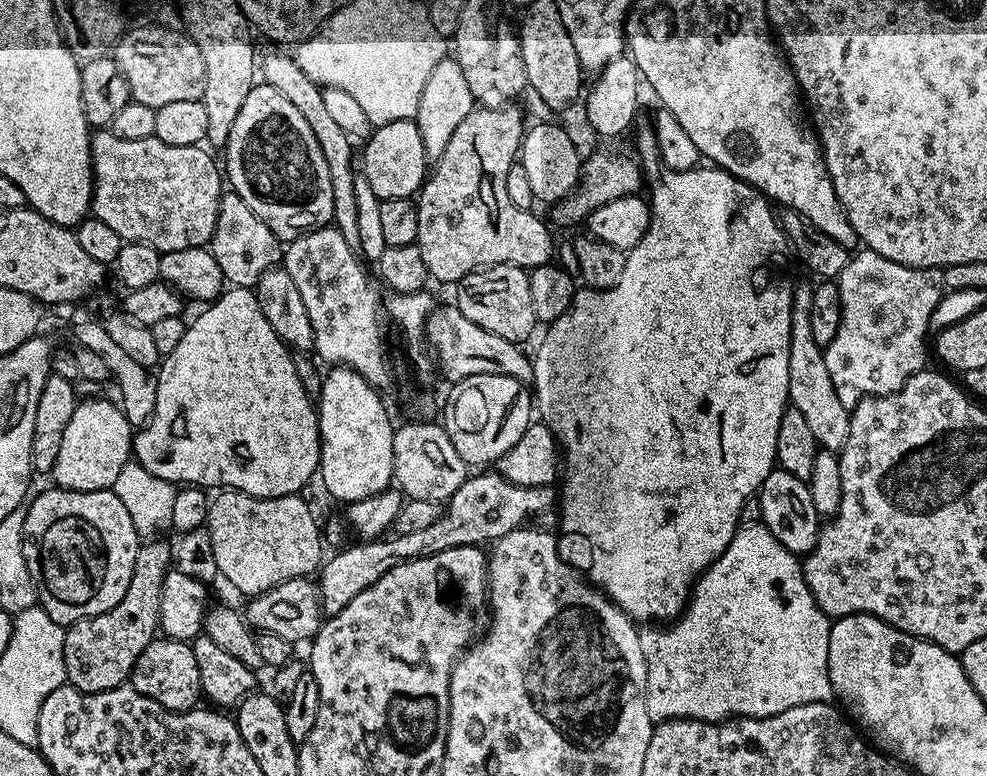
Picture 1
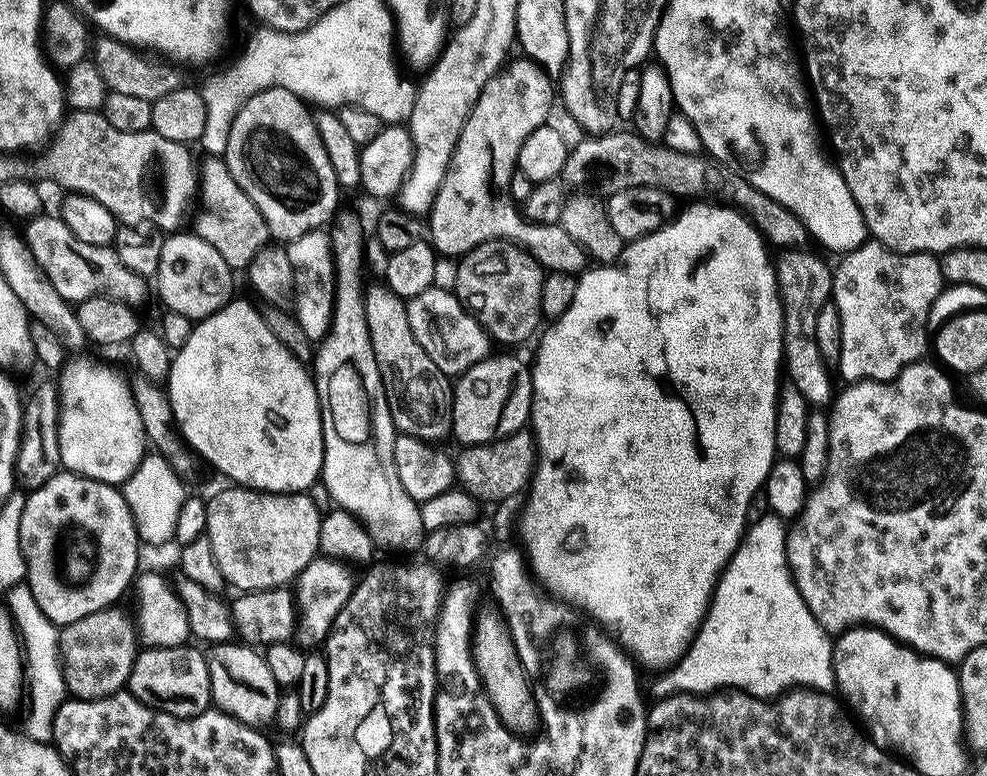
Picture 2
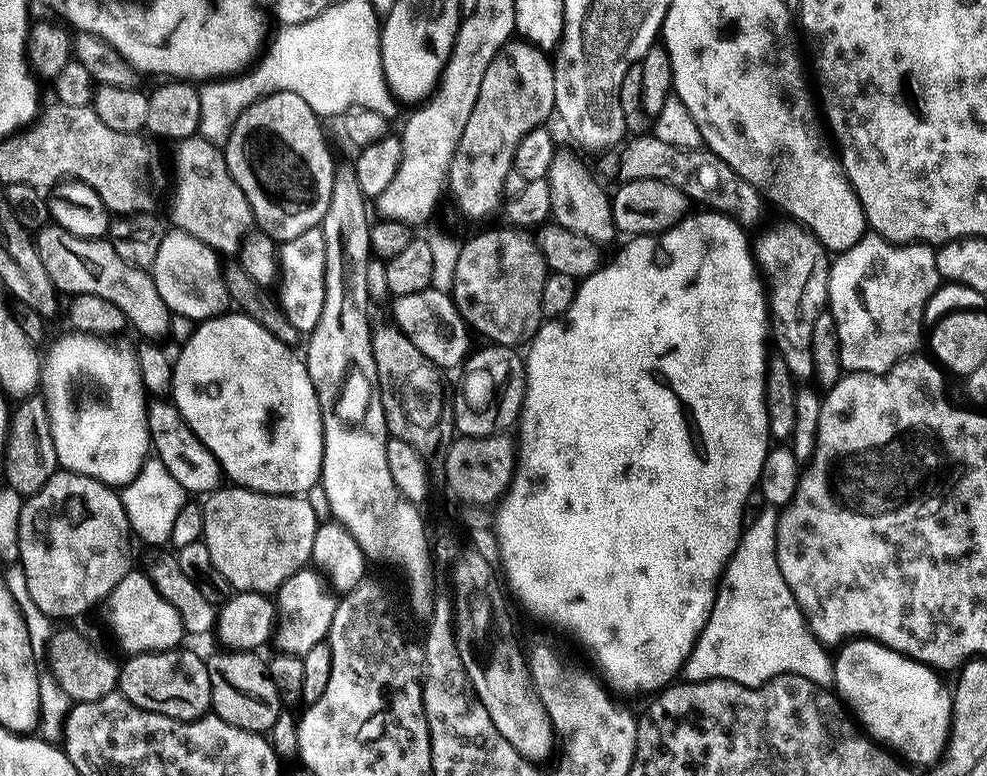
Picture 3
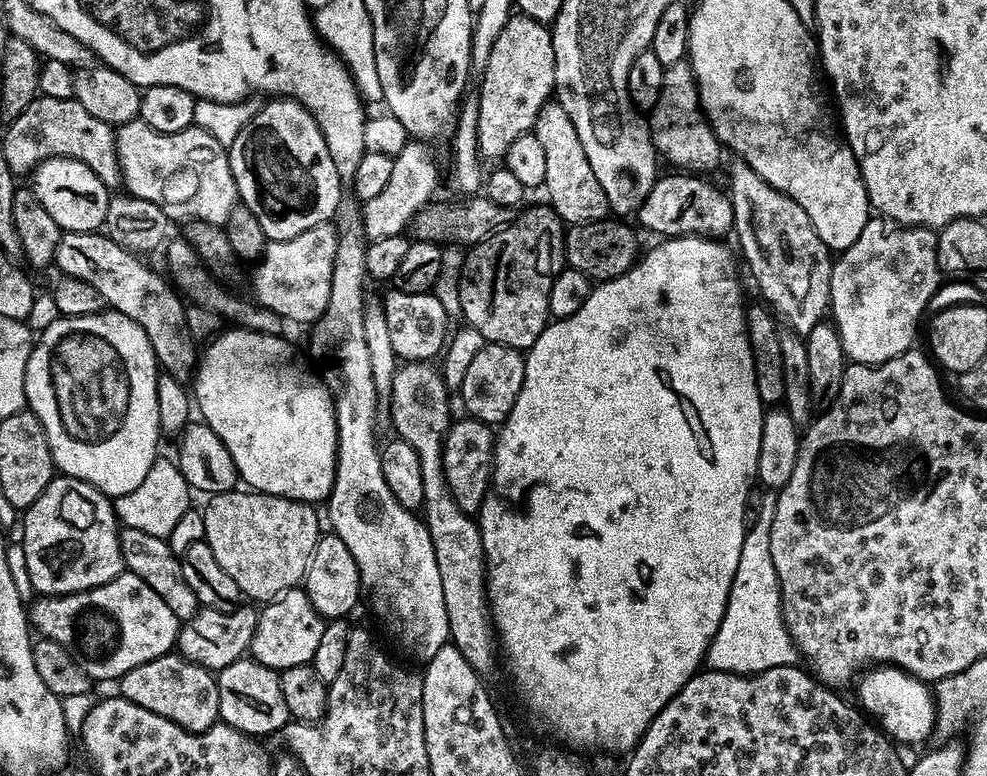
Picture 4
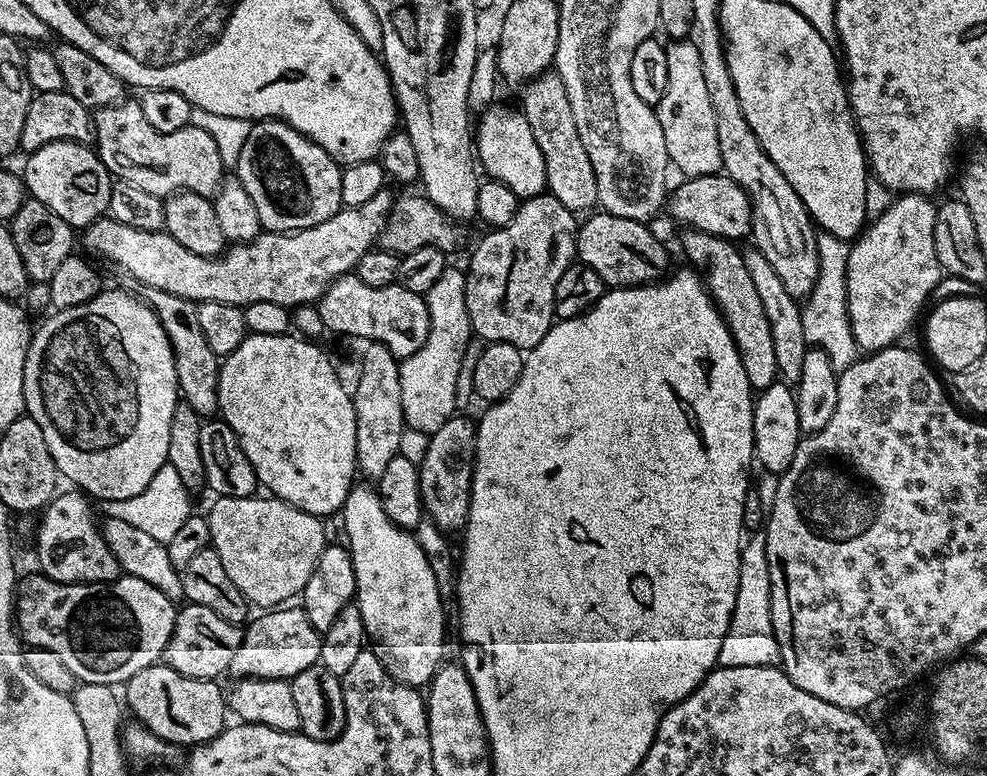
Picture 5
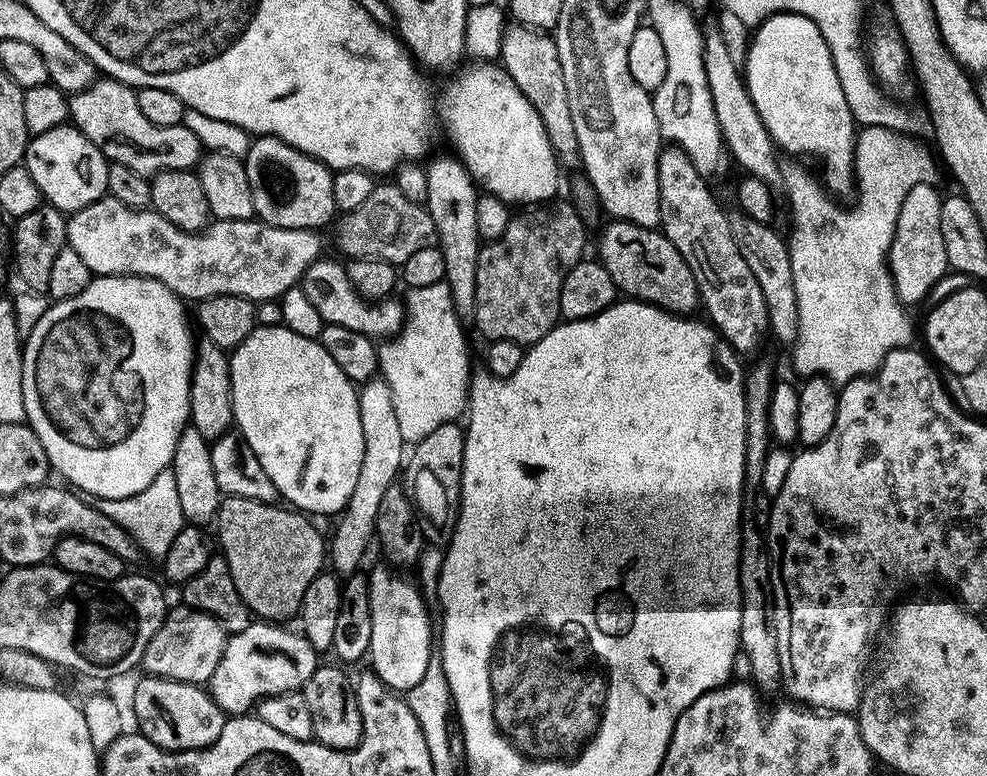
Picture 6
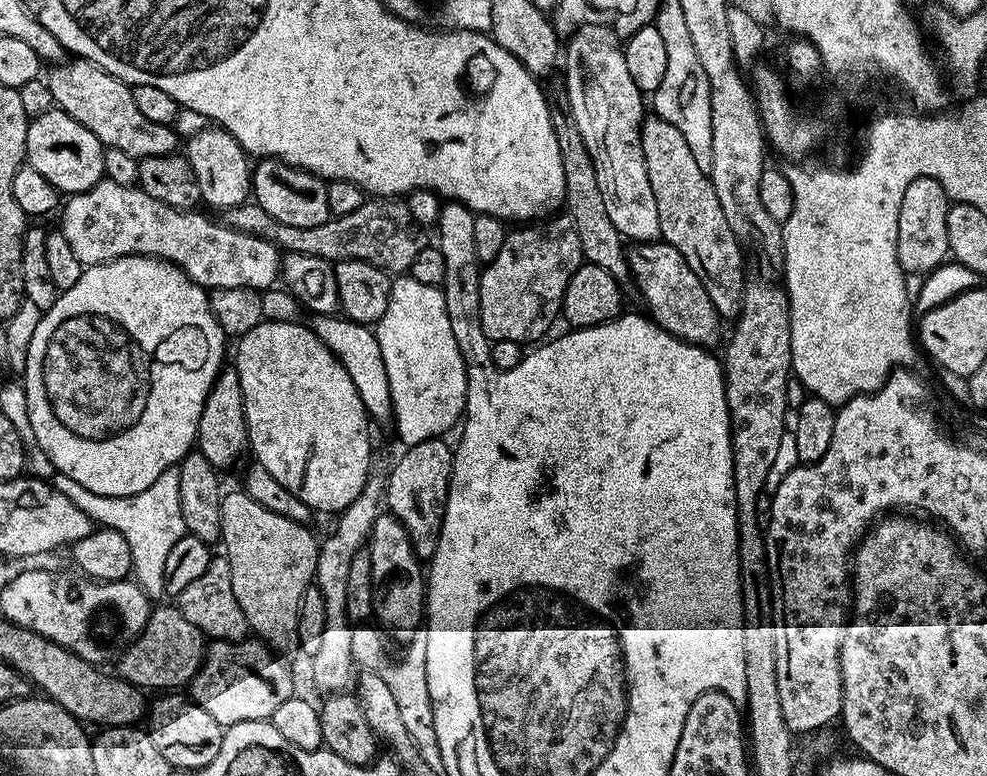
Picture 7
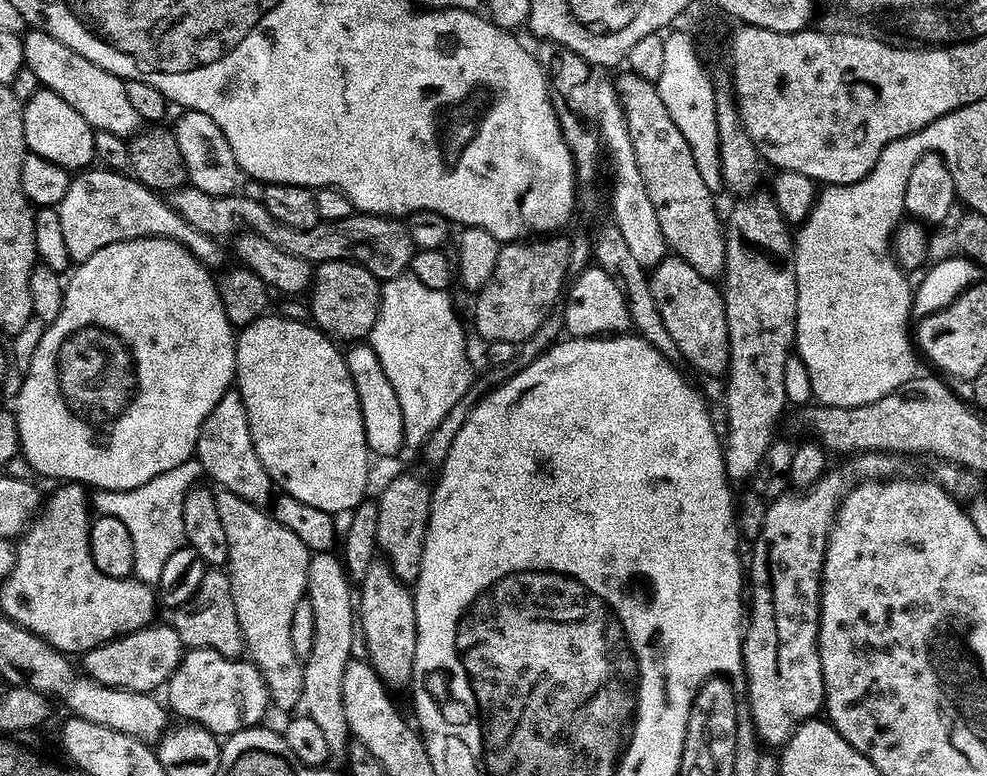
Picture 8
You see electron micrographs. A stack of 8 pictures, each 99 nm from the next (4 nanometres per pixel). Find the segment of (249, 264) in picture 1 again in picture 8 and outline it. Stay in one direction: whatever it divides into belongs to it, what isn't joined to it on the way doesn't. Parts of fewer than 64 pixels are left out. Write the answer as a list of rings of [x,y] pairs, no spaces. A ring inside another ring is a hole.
[[[28,30],[23,33],[22,39],[24,67],[34,70],[43,87],[70,102],[70,106],[74,106],[74,110],[86,118],[93,130],[125,138],[136,135],[142,122],[138,114],[134,114],[134,105],[126,98],[126,86],[120,77],[102,70],[102,66],[94,66],[90,58],[82,58],[82,54],[66,46],[66,42],[58,42],[58,38],[45,32]]]

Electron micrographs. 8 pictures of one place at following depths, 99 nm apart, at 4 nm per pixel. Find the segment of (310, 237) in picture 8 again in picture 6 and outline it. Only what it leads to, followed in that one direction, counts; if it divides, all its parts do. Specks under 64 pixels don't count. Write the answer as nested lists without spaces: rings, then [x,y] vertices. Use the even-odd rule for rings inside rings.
[[[394,182],[377,183],[370,198],[366,198],[358,210],[343,213],[335,221],[335,228],[336,248],[341,252],[339,255],[348,260],[374,258],[399,266],[417,250],[426,250],[436,244],[434,218],[430,218],[427,207],[410,202]]]

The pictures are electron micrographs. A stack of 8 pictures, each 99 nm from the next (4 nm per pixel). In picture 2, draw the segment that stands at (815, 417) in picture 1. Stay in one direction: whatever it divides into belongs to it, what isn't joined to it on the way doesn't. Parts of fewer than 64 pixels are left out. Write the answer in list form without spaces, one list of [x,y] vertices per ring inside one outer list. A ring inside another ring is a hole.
[[[784,250],[775,261],[776,281],[780,287],[780,304],[784,307],[784,359],[787,379],[800,391],[809,405],[831,405],[834,400],[832,376],[828,373],[829,361],[822,358],[818,350],[818,338],[814,338],[814,326],[818,322],[818,310],[829,303],[832,295],[831,267],[827,268],[818,257],[808,250]]]

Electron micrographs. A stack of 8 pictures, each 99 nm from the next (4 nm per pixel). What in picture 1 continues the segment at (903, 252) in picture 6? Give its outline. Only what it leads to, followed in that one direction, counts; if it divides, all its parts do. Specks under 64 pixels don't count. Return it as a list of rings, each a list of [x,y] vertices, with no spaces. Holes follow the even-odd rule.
[[[860,250],[848,261],[846,270],[838,278],[842,294],[842,322],[834,342],[824,349],[826,370],[830,370],[830,382],[834,382],[834,391],[842,406],[855,408],[857,402],[868,396],[885,396],[899,392],[901,386],[911,376],[925,371],[924,339],[929,339],[929,322],[935,308],[946,295],[944,273],[938,268],[915,268],[890,262],[882,254]]]

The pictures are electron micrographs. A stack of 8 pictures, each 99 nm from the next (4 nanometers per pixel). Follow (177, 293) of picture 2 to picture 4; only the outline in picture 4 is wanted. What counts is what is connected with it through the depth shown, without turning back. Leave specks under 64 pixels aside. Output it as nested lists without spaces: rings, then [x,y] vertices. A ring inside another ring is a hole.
[[[183,238],[171,239],[164,248],[166,250],[166,264],[169,279],[180,294],[193,305],[204,307],[227,321],[232,320],[235,327],[240,327],[249,332],[264,333],[267,336],[280,336],[286,327],[284,318],[268,307],[262,307],[253,301],[246,302],[226,292],[225,288],[208,270],[199,265],[196,251]]]

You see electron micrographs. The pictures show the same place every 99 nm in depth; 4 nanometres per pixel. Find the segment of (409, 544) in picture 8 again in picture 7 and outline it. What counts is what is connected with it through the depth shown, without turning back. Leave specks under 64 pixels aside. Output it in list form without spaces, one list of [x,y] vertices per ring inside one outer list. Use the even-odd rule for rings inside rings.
[[[437,438],[407,445],[400,461],[386,476],[386,508],[402,522],[421,562],[431,561],[436,552],[440,527],[444,521],[444,503],[448,497],[448,479],[452,473],[453,449],[447,439]]]

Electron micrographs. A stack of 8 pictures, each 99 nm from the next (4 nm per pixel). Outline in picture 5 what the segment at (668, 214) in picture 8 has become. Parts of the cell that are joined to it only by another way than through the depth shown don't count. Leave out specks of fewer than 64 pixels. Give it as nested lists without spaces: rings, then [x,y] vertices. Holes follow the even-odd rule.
[[[695,230],[683,233],[680,244],[684,247],[684,256],[689,265],[700,273],[708,295],[713,304],[720,309],[722,318],[734,338],[734,346],[738,350],[738,358],[742,358],[742,370],[746,370],[746,378],[753,390],[769,388],[777,383],[778,363],[774,354],[773,335],[770,334],[769,319],[766,318],[765,307],[758,295],[753,279],[743,261],[743,251],[733,241],[723,240],[720,236],[706,234]]]

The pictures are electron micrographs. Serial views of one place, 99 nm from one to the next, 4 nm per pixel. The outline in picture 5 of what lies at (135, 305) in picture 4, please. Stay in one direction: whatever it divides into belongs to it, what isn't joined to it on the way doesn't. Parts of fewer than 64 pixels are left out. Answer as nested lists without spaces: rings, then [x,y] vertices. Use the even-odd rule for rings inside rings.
[[[147,289],[146,302],[154,310],[174,354],[174,370],[178,374],[178,386],[183,403],[190,406],[201,418],[208,418],[219,409],[218,382],[220,381],[221,357],[216,356],[202,334],[198,322],[197,301],[178,298],[178,294],[166,294],[166,290]]]

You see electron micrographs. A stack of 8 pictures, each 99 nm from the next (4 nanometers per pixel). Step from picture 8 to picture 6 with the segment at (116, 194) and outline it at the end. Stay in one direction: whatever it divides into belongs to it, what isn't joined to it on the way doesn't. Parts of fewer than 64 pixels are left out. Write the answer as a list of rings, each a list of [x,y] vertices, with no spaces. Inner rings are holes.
[[[105,195],[98,202],[90,202],[90,206],[82,206],[82,210],[71,213],[67,217],[68,222],[68,239],[67,247],[72,248],[81,256],[82,262],[86,262],[86,266],[90,266],[90,270],[96,276],[145,276],[146,278],[155,278],[158,282],[162,282],[170,290],[174,290],[174,294],[179,296],[185,302],[201,302],[203,300],[212,299],[220,295],[236,295],[253,302],[261,302],[266,300],[279,301],[283,292],[288,292],[291,288],[295,289],[304,272],[315,261],[321,259],[320,252],[320,235],[319,231],[311,228],[279,228],[273,224],[268,224],[265,220],[253,218],[251,220],[217,220],[213,219],[206,225],[202,232],[187,232],[178,226],[174,226],[174,222],[166,222],[166,218],[162,218],[162,214],[152,211],[151,207],[147,208],[131,208],[126,206],[126,202],[118,202],[118,198]]]

